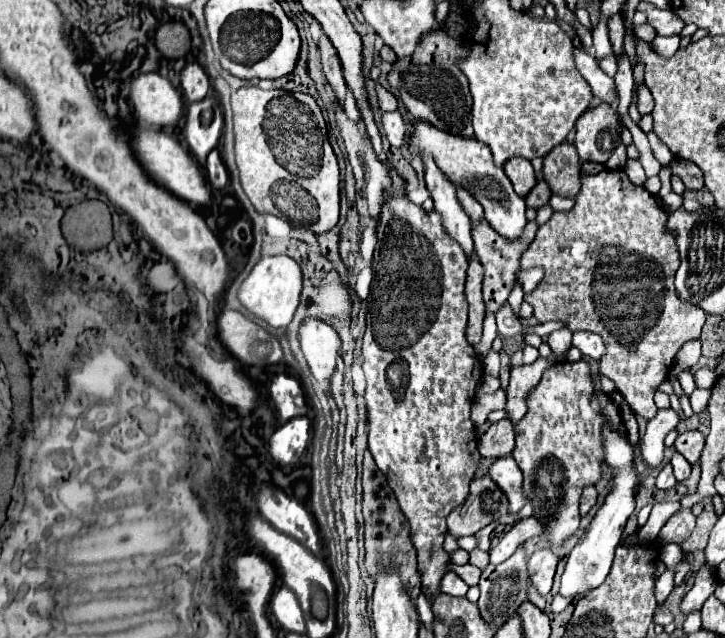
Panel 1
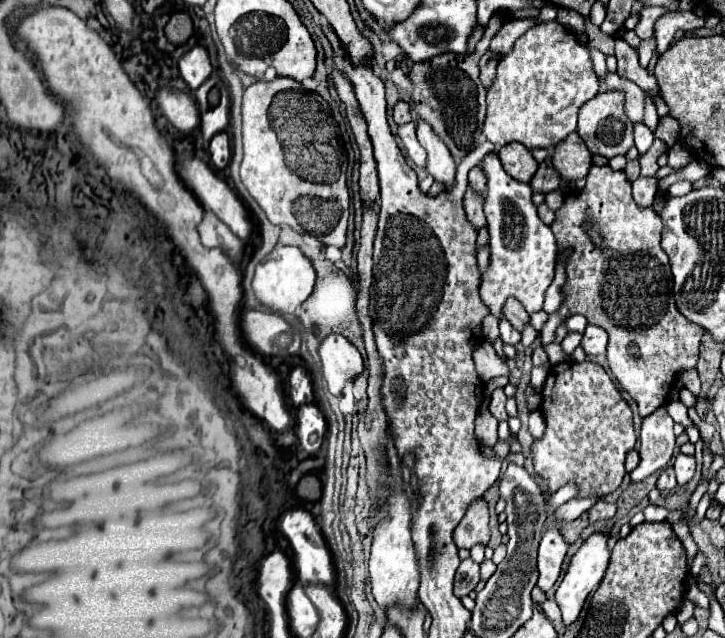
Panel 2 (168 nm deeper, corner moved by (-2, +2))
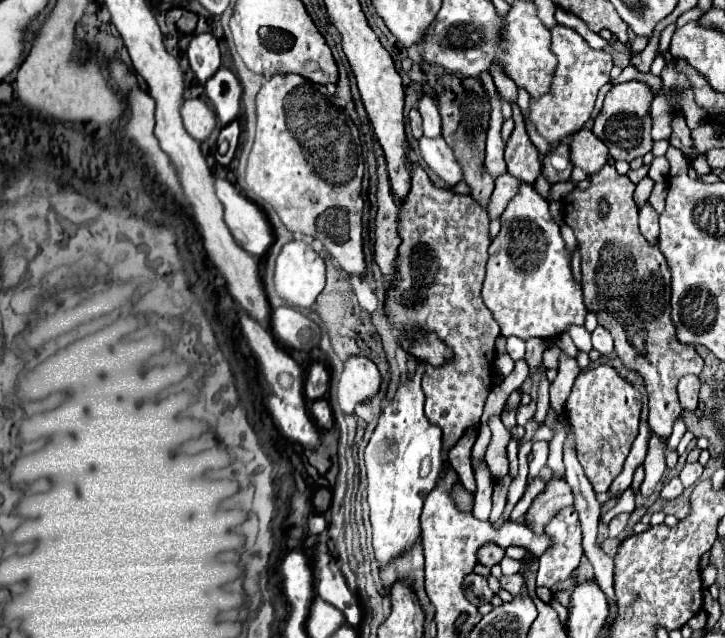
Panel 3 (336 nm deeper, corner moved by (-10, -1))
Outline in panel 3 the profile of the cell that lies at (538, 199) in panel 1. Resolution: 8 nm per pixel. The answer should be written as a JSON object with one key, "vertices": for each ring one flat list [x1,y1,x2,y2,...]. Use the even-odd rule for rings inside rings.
{"vertices":[[559,142,542,160,542,173,551,184,571,178,570,148,567,142]]}

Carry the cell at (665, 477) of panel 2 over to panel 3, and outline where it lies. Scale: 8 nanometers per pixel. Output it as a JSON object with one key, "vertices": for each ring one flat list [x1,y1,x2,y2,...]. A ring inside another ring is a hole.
{"vertices":[[675,476,675,478,671,478,671,480,661,488,659,496,661,496,663,500,673,500,673,498,677,498,681,492,683,492,683,484,681,484,681,480]]}

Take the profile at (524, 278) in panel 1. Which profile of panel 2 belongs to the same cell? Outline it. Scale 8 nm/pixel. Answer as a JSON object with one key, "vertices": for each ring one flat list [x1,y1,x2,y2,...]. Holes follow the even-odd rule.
{"vertices":[[487,153,483,161,479,161,479,167,487,177,485,217,491,239,491,265,479,287,481,299,497,319,503,317,501,307,509,295,519,299,527,313,535,313,543,307,543,295,553,281,557,263,555,237,551,229,537,217,537,207,531,203,531,187,527,183,515,181,501,167,497,153]]}

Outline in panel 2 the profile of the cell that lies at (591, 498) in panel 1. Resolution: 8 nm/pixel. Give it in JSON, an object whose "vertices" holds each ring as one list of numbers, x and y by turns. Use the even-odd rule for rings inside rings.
{"vertices":[[597,499,597,503,587,511,587,515,589,515,589,521,595,523,597,519,609,519,609,517,613,517,615,509,617,509,615,503,607,503,605,499]]}

